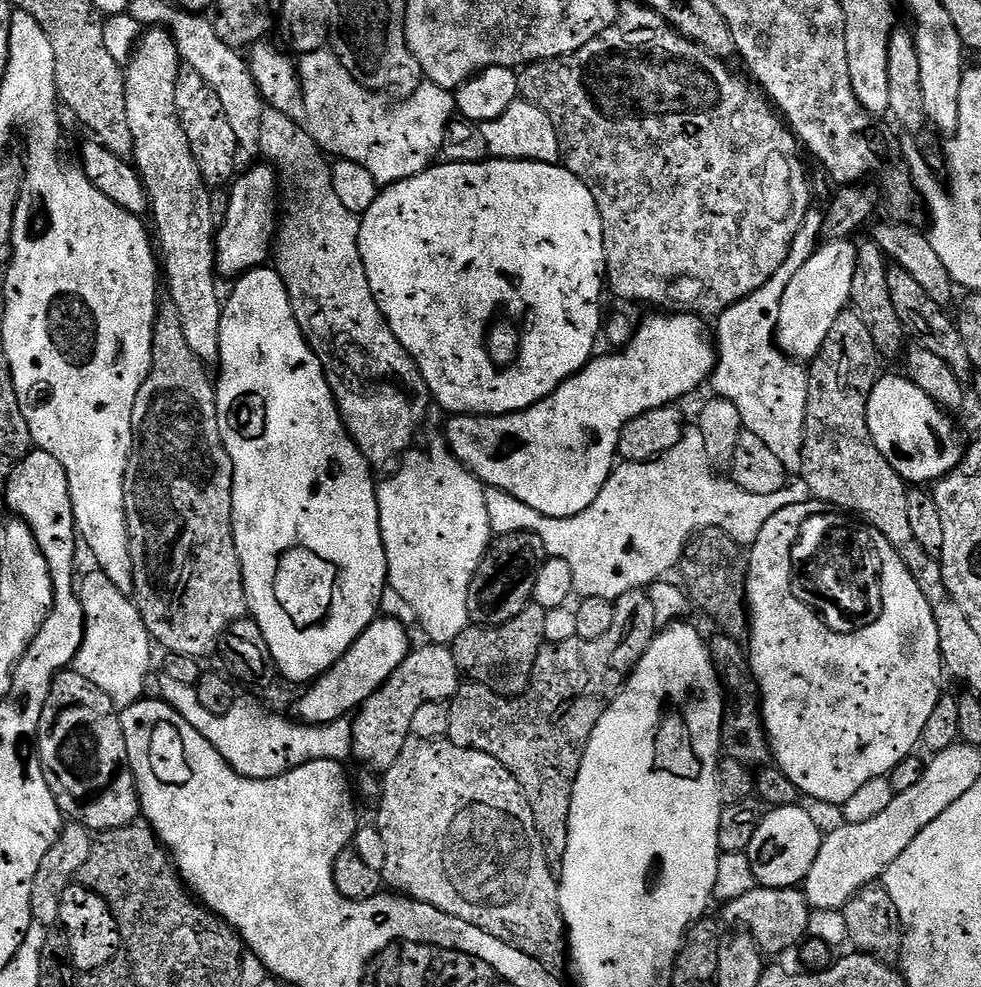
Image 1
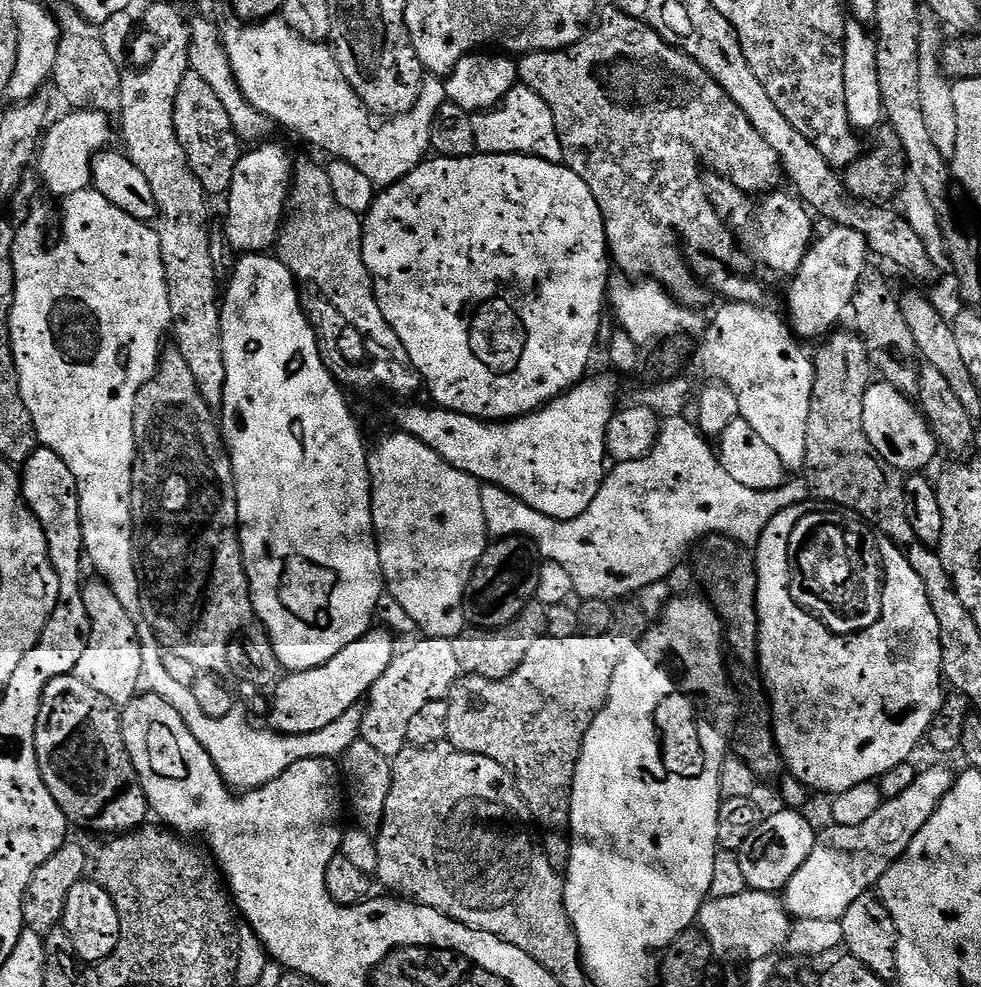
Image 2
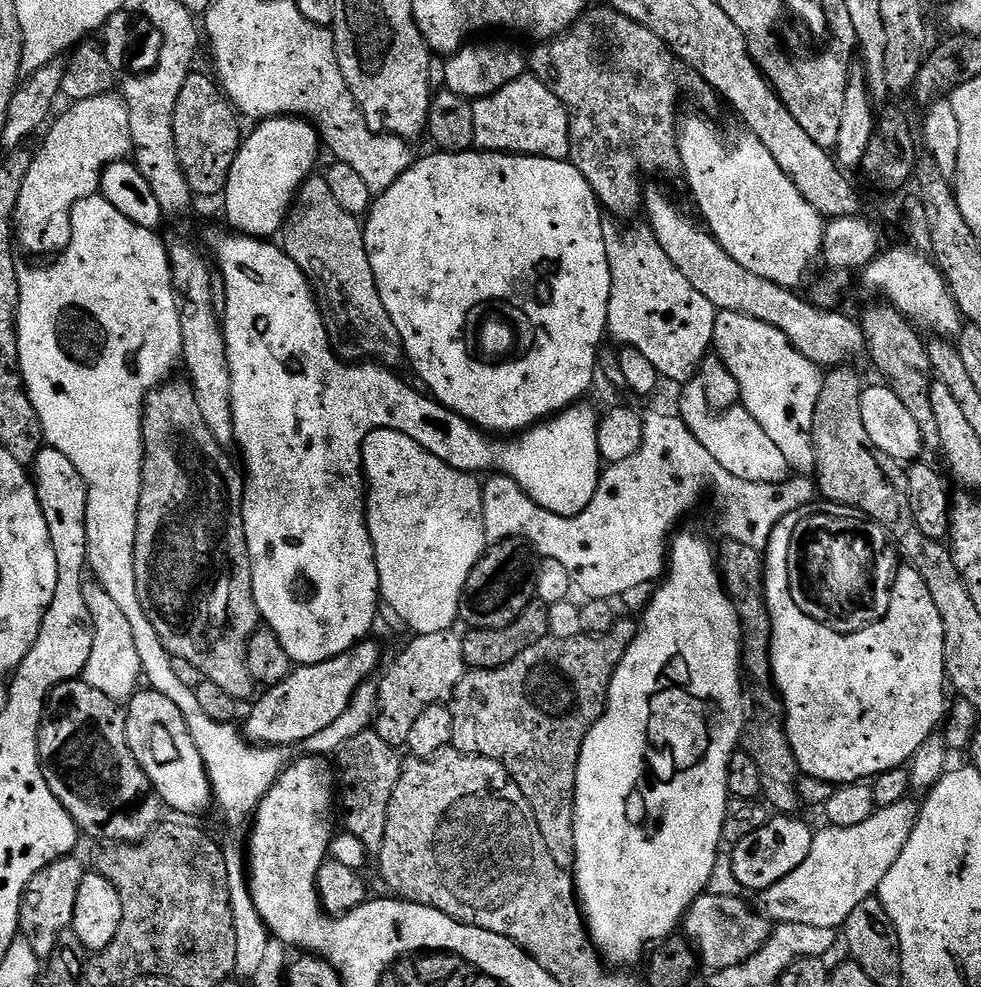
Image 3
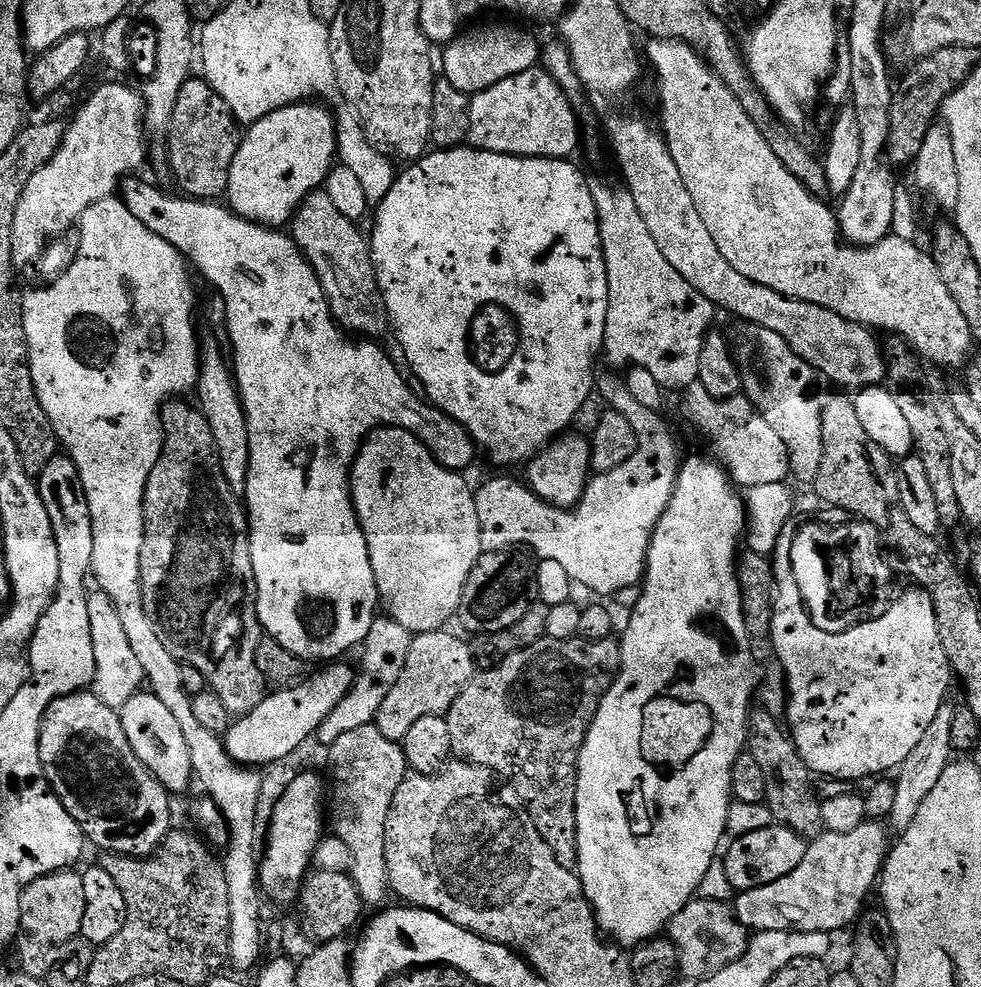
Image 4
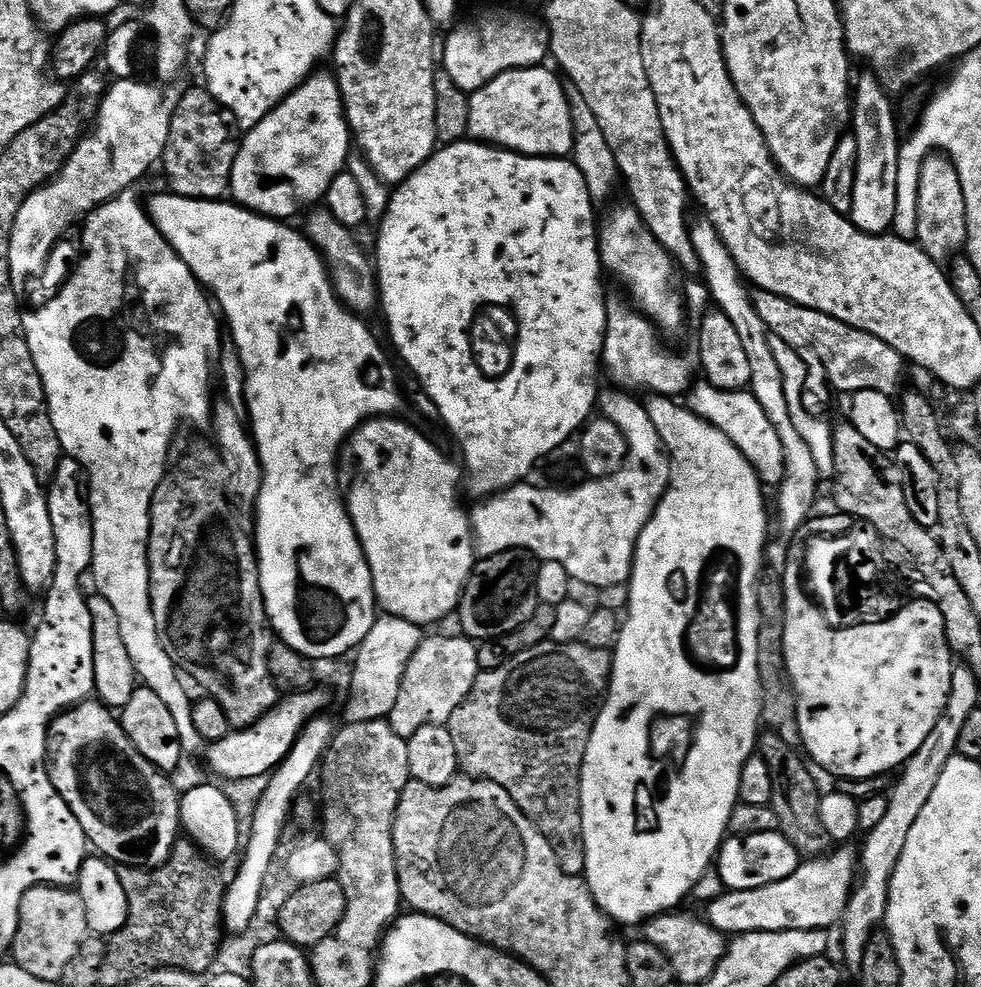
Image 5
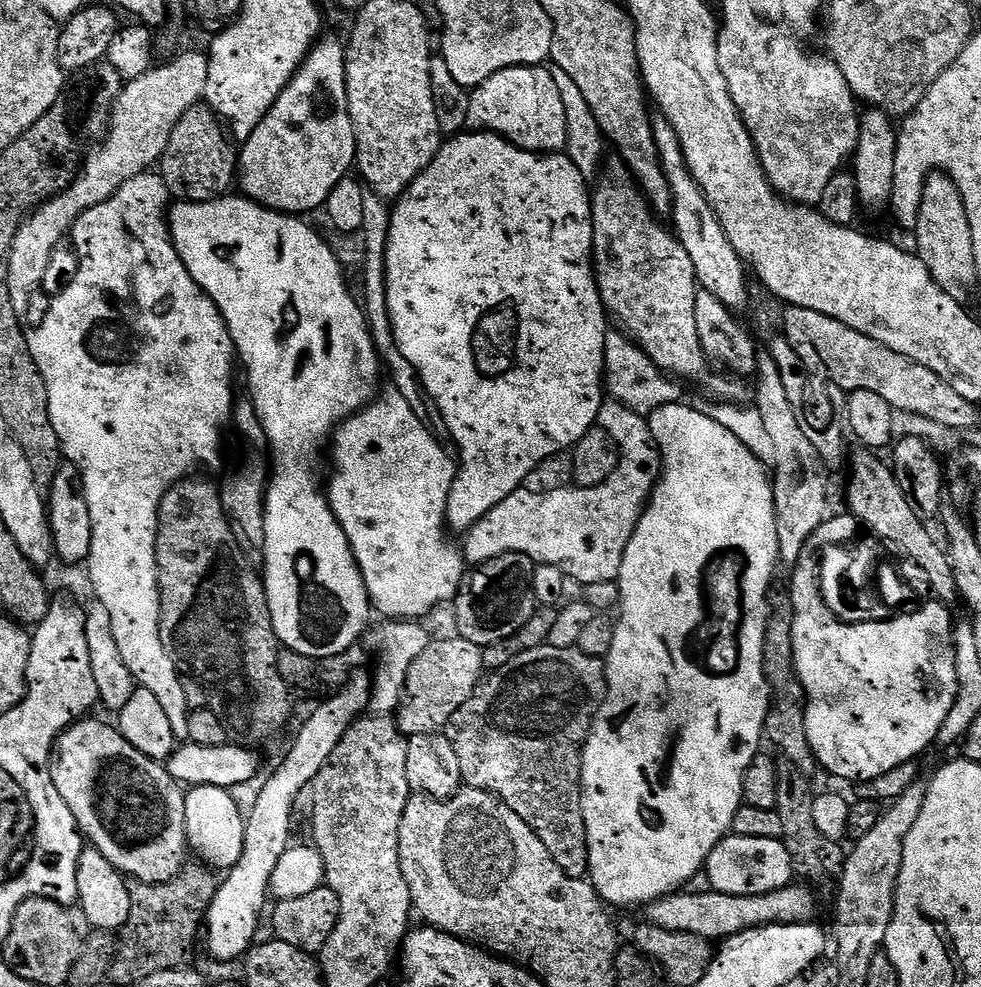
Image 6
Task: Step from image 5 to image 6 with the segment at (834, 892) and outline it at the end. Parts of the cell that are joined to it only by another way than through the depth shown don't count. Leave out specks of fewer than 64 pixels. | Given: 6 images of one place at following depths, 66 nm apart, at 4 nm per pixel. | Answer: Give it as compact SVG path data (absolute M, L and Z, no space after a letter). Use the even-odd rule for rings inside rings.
M793 882L787 888L761 896L731 896L714 891L706 894L686 894L681 891L647 905L646 920L662 930L689 932L709 942L723 942L746 928L762 927L765 924L809 923L816 912L816 896L811 890L813 891L811 887Z

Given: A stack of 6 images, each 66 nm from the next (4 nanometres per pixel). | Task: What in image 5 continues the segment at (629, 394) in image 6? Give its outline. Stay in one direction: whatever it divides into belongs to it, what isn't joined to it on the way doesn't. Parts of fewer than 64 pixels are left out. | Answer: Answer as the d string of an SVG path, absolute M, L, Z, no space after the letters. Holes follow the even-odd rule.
M627 299L607 301L606 334L604 335L604 354L602 368L613 385L621 390L645 388L645 393L653 396L680 398L685 395L684 360L667 352L656 341L658 329L652 321L640 315Z

